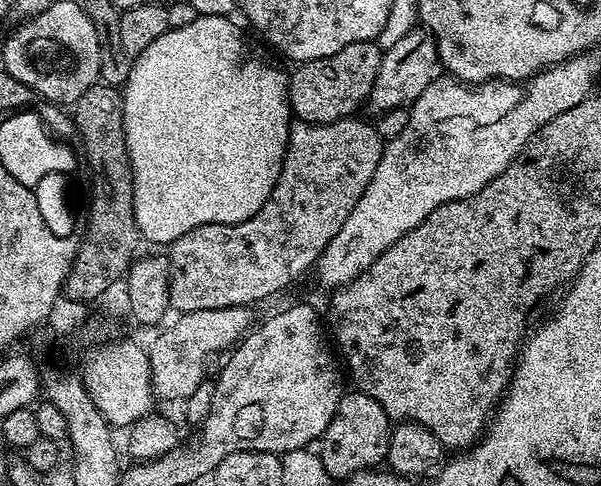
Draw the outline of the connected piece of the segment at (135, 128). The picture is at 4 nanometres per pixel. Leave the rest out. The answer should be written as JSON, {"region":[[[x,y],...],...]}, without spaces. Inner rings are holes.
{"region":[[[199,16],[188,26],[171,28],[160,34],[148,50],[133,57],[130,73],[126,79],[122,94],[122,117],[124,118],[124,138],[128,146],[128,158],[132,166],[134,179],[134,217],[139,237],[150,244],[173,246],[188,230],[199,228],[201,224],[235,224],[244,222],[268,202],[268,194],[280,178],[284,154],[290,137],[292,113],[290,111],[290,85],[287,73],[273,68],[262,56],[254,53],[254,48],[242,37],[242,32],[233,24],[233,19],[224,16]]]}

